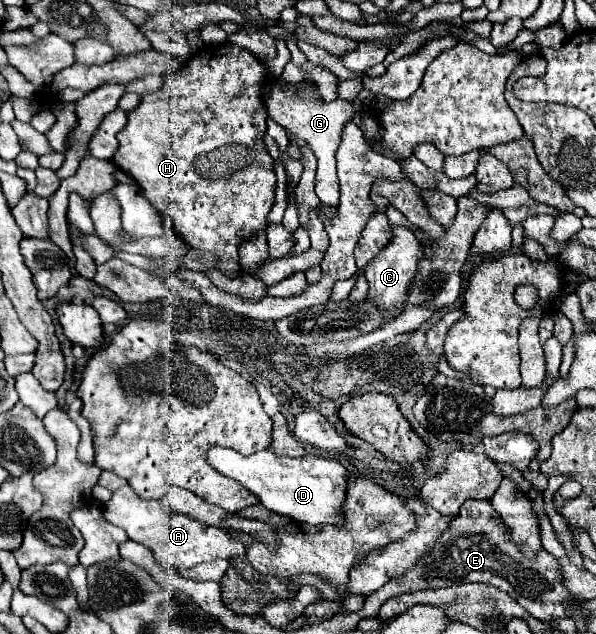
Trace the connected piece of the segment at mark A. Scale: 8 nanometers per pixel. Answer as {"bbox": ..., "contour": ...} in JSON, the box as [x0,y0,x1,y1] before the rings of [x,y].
{"bbox":[104,486,246,568],"contour":[[[122,486],[114,490],[110,502],[104,506],[104,518],[110,524],[122,528],[130,536],[130,540],[150,548],[160,566],[192,568],[202,560],[236,558],[236,556],[244,556],[246,552],[242,542],[234,540],[224,528],[208,526],[186,514],[174,512],[172,508],[156,500],[142,500],[130,486]]]}

